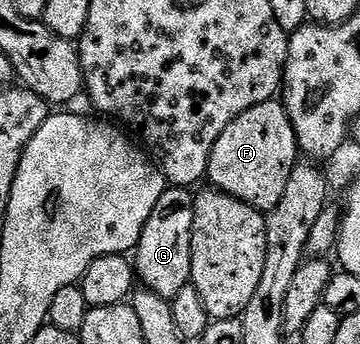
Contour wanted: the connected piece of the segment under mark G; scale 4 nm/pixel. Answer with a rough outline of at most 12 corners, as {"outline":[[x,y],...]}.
{"outline":[[168,188],[132,254],[145,289],[191,285],[195,195]]}

